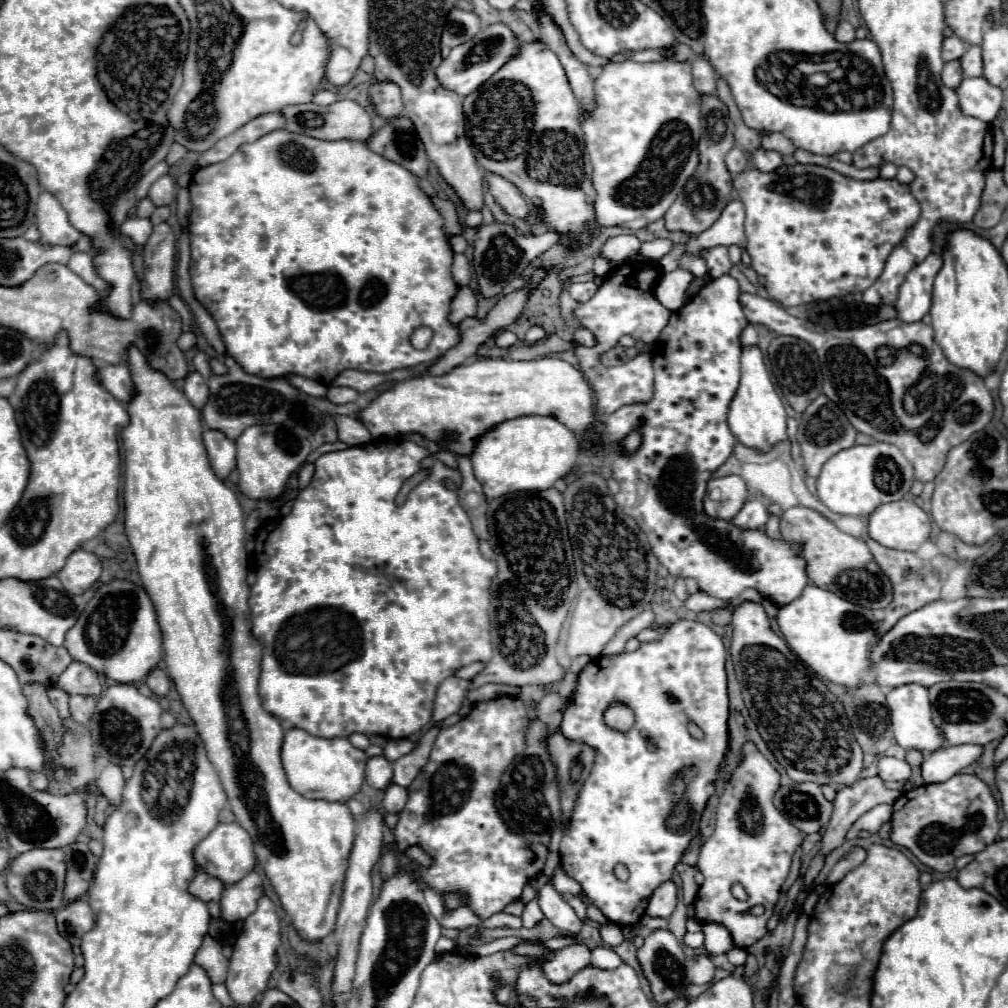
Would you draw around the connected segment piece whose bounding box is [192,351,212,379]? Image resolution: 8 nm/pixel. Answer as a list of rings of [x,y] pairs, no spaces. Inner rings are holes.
[[[198,351],[196,355],[194,355],[194,367],[196,367],[196,371],[198,373],[202,373],[206,379],[212,375],[212,371],[210,371],[210,365],[208,365],[208,355],[204,353],[204,351]]]

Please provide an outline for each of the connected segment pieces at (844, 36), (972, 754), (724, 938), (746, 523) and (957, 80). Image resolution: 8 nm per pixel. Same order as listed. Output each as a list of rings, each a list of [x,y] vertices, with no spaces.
[[[840,21],[836,27],[836,33],[834,33],[834,39],[838,39],[840,43],[850,43],[850,41],[854,41],[854,33],[856,31],[848,21]]]
[[[956,745],[930,753],[922,761],[922,777],[926,783],[948,781],[950,777],[960,773],[960,769],[980,759],[982,751],[984,751],[982,745]]]
[[[704,923],[702,933],[704,933],[704,949],[708,951],[708,955],[722,955],[734,947],[726,927],[718,923]]]
[[[758,499],[746,501],[746,505],[740,509],[740,513],[732,519],[734,525],[744,527],[744,529],[760,529],[766,525],[766,521],[768,521],[768,509]]]
[[[948,61],[948,63],[944,63],[942,83],[946,87],[950,87],[950,89],[956,89],[962,83],[962,67],[960,67],[960,61]]]

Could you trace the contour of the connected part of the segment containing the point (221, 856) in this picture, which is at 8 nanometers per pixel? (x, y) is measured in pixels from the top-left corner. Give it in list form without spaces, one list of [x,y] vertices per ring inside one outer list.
[[[218,823],[218,827],[194,849],[194,859],[202,867],[202,871],[218,877],[220,881],[224,881],[224,885],[232,885],[236,881],[240,881],[256,865],[252,839],[250,839],[248,831],[244,827],[240,827],[238,823]]]

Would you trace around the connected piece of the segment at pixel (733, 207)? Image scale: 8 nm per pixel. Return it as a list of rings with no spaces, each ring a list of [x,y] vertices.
[[[730,201],[718,221],[706,229],[704,233],[690,237],[688,243],[688,253],[690,255],[700,255],[702,249],[718,247],[718,245],[746,245],[746,235],[744,235],[744,207],[742,201]]]

